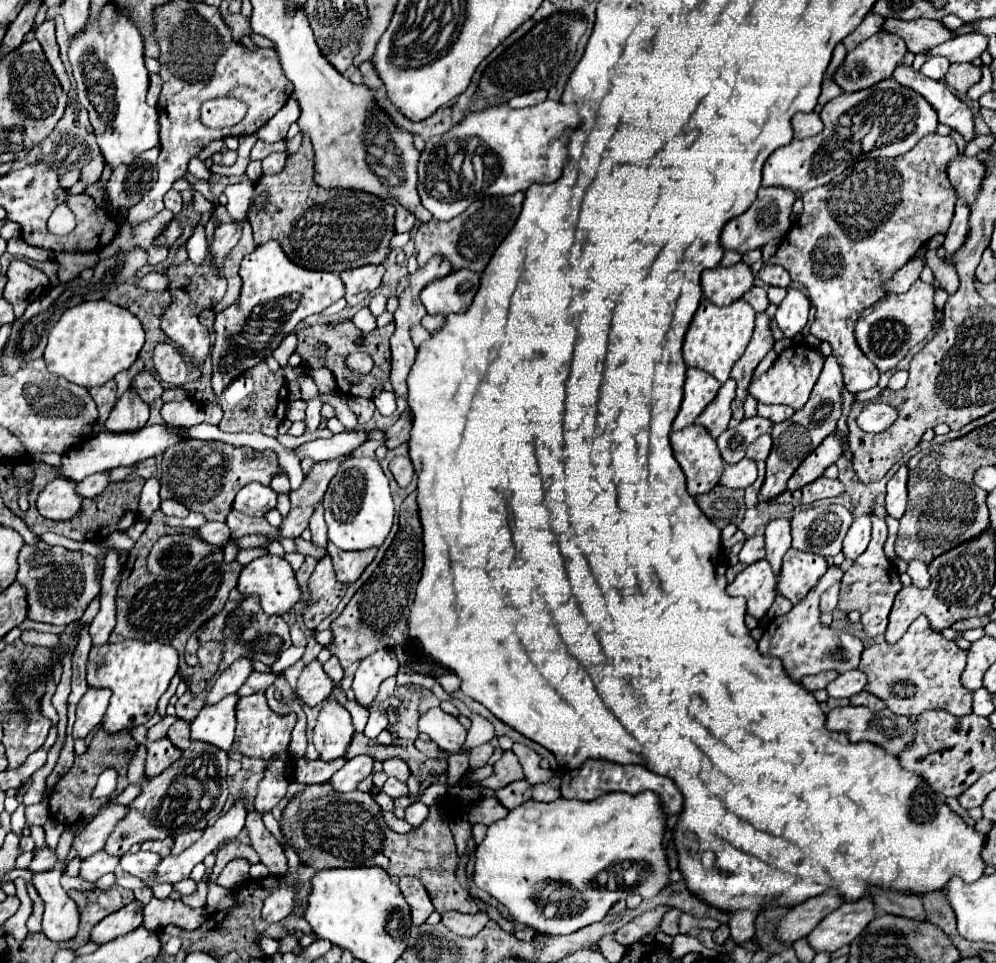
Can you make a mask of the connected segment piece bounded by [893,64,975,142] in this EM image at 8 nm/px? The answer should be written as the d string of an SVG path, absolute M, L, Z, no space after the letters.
M897 64L893 78L915 92L919 92L939 114L939 122L947 124L951 130L959 132L965 142L971 142L975 138L975 126L973 126L973 114L965 102L961 102L943 82L931 80L923 76L921 72L913 70L911 66Z

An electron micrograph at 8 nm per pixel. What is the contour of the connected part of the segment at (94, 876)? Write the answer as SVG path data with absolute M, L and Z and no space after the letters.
M99 850L95 856L91 856L91 858L87 858L87 860L81 862L79 878L85 880L85 882L97 882L103 874L113 872L117 864L119 864L119 858L107 856L107 852Z

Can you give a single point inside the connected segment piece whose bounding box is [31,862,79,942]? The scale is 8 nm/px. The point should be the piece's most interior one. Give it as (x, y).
(60, 921)

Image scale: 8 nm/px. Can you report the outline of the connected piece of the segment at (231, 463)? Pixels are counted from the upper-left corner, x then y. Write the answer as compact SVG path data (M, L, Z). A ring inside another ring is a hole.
M183 440L163 454L161 500L177 500L191 512L203 514L207 520L225 522L235 494L249 482L271 484L273 476L283 474L277 454L245 454L245 448L235 448L215 440Z

